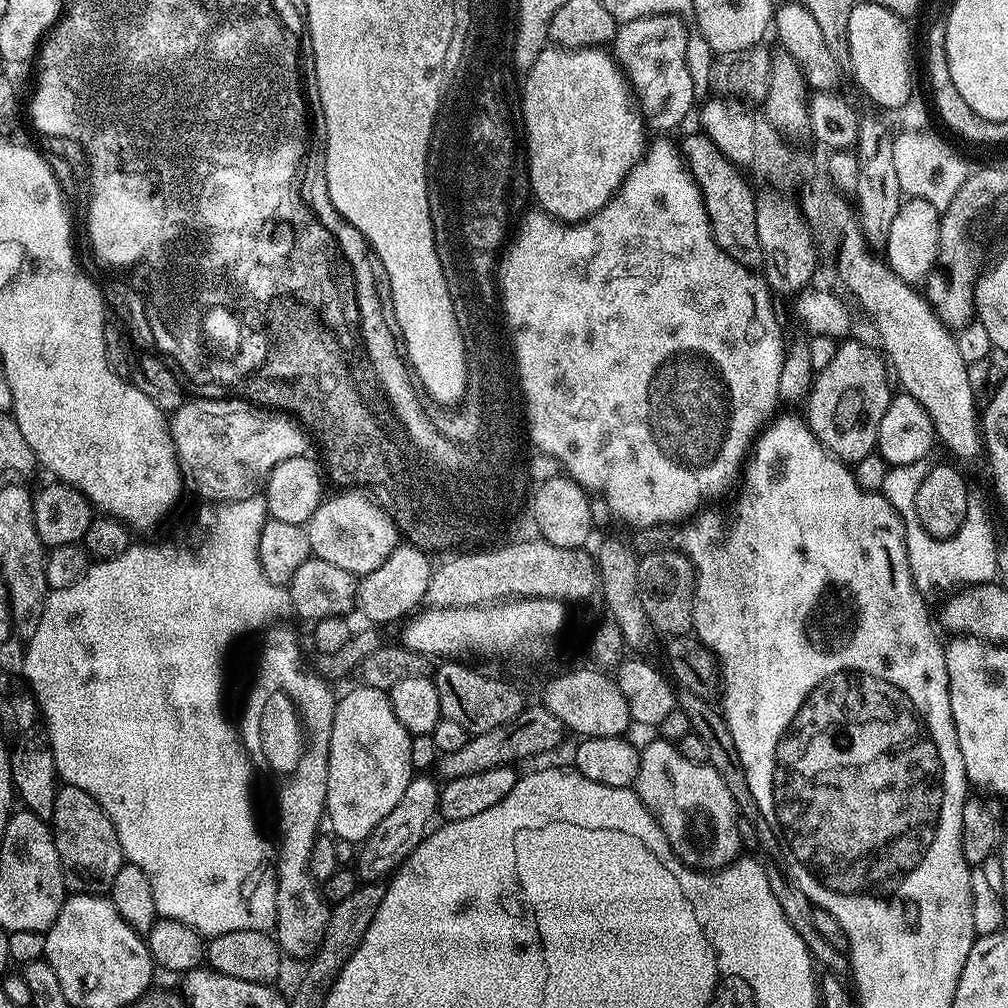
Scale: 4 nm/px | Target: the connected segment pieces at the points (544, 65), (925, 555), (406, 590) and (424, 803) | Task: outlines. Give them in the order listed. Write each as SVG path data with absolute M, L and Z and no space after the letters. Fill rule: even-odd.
M549 46L538 54L534 66L526 69L524 80L524 116L522 112L522 128L526 133L526 163L528 165L528 178L530 181L530 192L536 195L536 200L541 209L549 216L560 222L583 222L589 216L599 212L600 209L608 205L609 200L623 187L624 181L632 173L632 169L639 164L646 155L646 121L644 113L638 107L634 99L633 89L630 81L619 63L614 59L611 51L599 48L562 48L559 46Z
M921 462L918 464L898 464L889 467L886 482L882 482L880 492L894 506L896 513L904 523L904 541L908 551L908 561L912 571L912 581L916 583L918 591L925 594L931 592L948 592L951 588L968 588L995 581L996 554L998 539L988 521L988 514L976 498L969 499L966 518L962 526L950 538L934 538L926 534L922 522L918 522L918 510L914 506L914 498L918 494L918 486L922 478L926 478L929 465Z
M404 542L392 551L382 566L378 566L378 570L370 570L370 574L359 577L356 598L358 608L364 611L364 616L368 619L365 621L376 626L392 624L403 616L411 617L417 611L415 608L424 604L426 586L430 586L434 567L433 561L428 561L428 555L425 549Z
M413 775L410 786L406 786L406 794L402 794L402 802L374 826L374 830L368 835L367 840L363 841L358 848L358 873L359 879L364 882L380 882L385 878L391 877L396 869L403 864L404 859L415 850L424 837L430 831L432 819L437 819L440 807L439 783L435 784L431 780L431 775Z

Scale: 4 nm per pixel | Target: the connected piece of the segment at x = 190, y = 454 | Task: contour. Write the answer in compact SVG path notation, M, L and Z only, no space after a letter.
M243 398L224 399L228 400L185 399L182 407L171 413L168 420L172 448L176 452L178 472L183 483L187 487L189 484L202 499L212 500L211 502L245 500L257 495L278 462L305 455L309 451L308 444L310 445L305 429L293 417L275 410L265 410Z

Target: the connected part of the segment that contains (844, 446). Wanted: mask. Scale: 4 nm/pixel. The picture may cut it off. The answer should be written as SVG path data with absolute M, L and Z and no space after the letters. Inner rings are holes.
M852 339L837 343L830 366L813 379L812 391L806 397L809 428L828 451L845 462L861 460L866 454L877 451L882 414L886 414L894 395L894 389L888 385L890 368L885 357L875 347L872 349L870 345Z

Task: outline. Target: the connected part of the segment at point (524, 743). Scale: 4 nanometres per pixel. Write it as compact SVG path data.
M543 706L525 707L516 720L506 722L502 726L494 726L494 730L486 730L486 734L469 736L466 746L453 752L445 752L438 761L438 772L444 775L445 781L462 778L466 774L482 774L482 770L494 770L519 765L519 760L528 760L531 756L544 756L552 752L566 737L564 723L550 710Z

